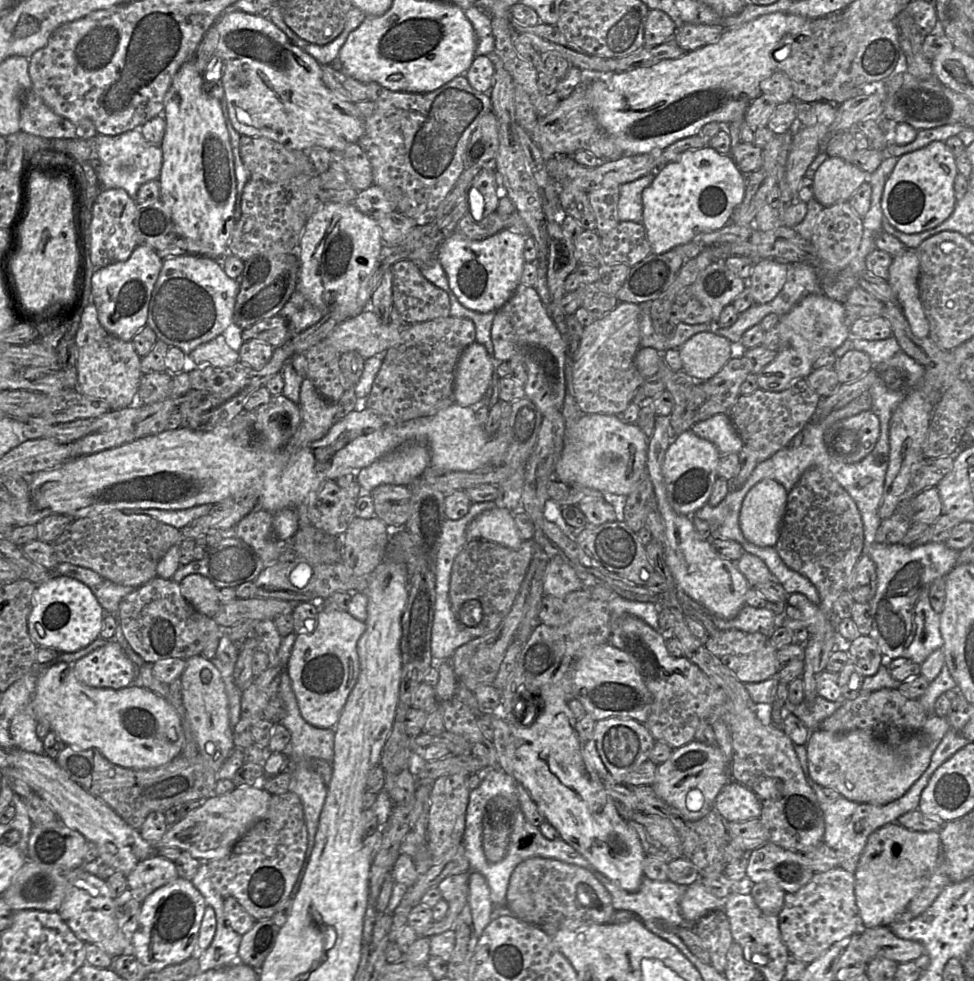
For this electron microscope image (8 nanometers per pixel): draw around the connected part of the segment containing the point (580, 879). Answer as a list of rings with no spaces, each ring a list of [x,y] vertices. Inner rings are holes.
[[[542,857],[528,858],[514,869],[507,891],[507,907],[519,919],[550,934],[560,929],[577,929],[610,923],[615,911],[610,893],[589,870],[575,864]]]

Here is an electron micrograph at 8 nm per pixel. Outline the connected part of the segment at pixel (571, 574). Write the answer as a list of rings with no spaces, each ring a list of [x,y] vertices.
[[[560,557],[547,560],[544,577],[544,594],[547,596],[564,597],[581,589],[583,582],[575,569]]]

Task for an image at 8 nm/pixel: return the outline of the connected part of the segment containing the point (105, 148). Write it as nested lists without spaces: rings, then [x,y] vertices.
[[[140,129],[115,136],[97,134],[90,138],[90,141],[94,143],[98,157],[99,166],[96,168],[96,173],[103,189],[122,188],[132,198],[135,198],[139,188],[144,183],[159,179],[163,163],[162,149],[160,146],[147,141]]]

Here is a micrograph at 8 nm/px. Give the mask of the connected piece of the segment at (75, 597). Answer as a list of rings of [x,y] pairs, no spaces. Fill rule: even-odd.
[[[53,576],[34,591],[28,632],[37,646],[55,649],[59,654],[73,653],[100,637],[104,616],[103,607],[86,584],[67,576]]]

